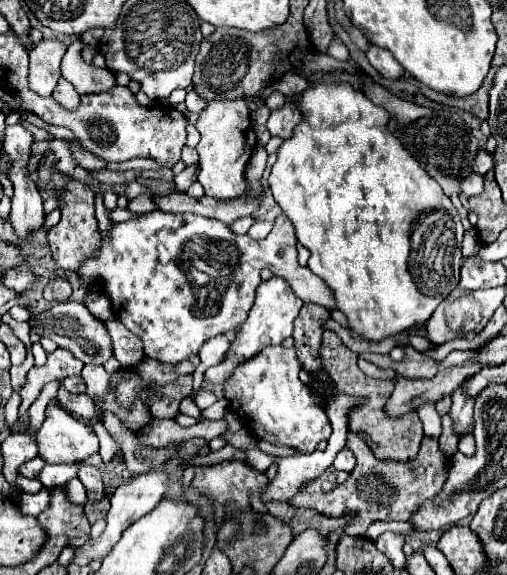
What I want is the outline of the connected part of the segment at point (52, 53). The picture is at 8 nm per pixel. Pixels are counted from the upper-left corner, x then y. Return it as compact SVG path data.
M41 40L29 52L29 88L41 96L49 96L61 76L61 58L67 46L57 40Z

